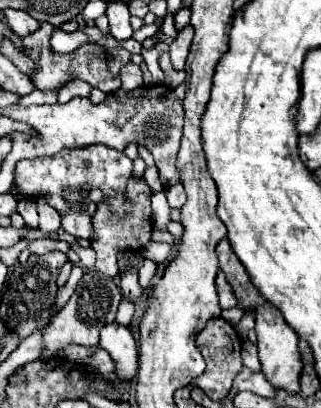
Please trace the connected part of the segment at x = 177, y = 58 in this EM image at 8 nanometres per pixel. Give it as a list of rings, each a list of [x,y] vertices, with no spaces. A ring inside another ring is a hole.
[[[187,26],[187,28],[183,28],[183,30],[177,34],[177,38],[173,40],[173,44],[169,46],[171,64],[173,64],[175,70],[183,70],[185,60],[187,60],[187,54],[189,54],[191,40],[193,40],[193,28]]]

